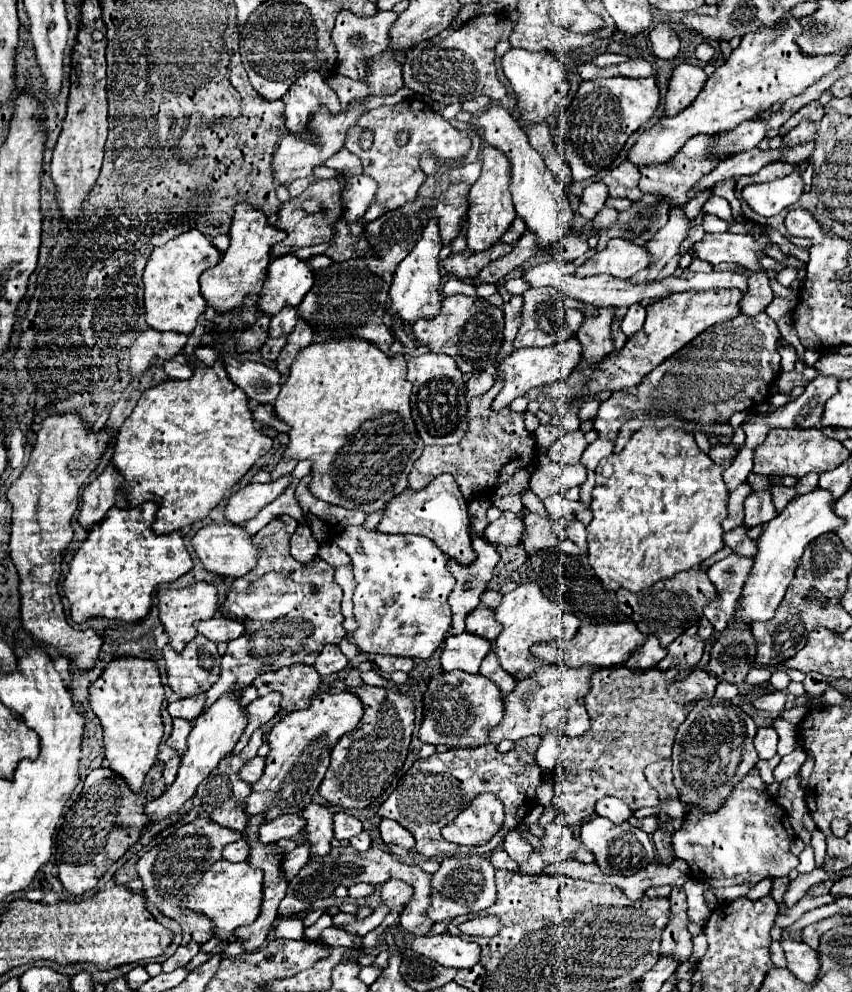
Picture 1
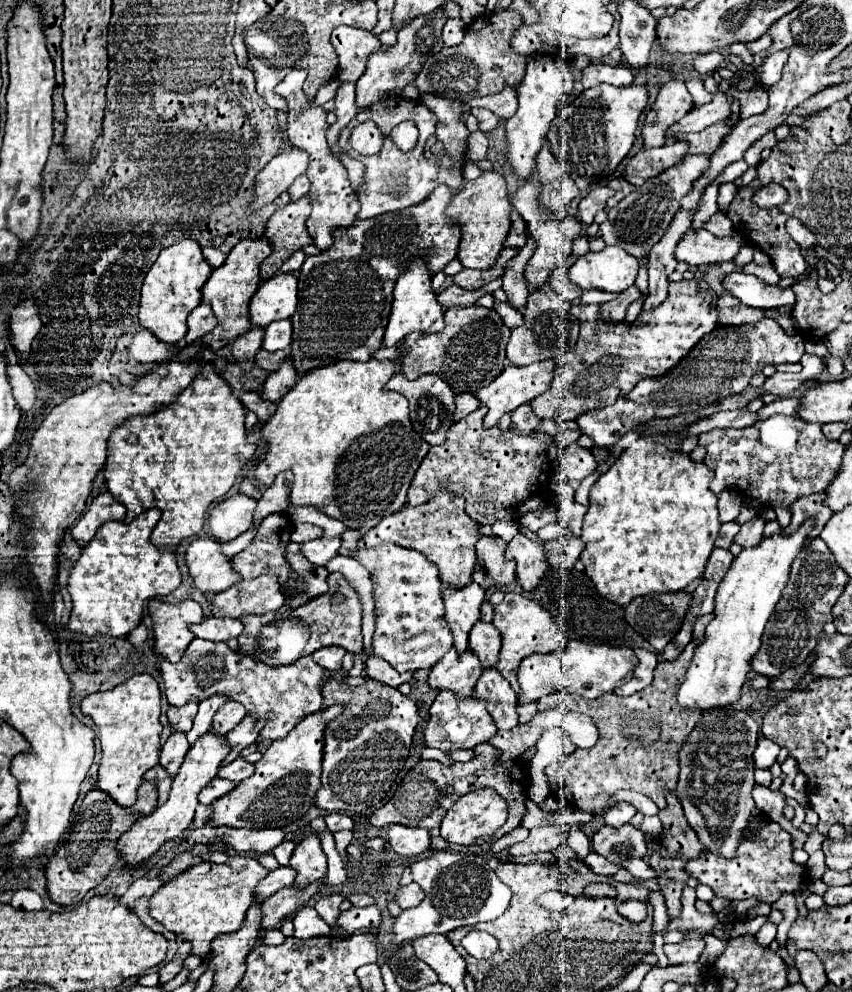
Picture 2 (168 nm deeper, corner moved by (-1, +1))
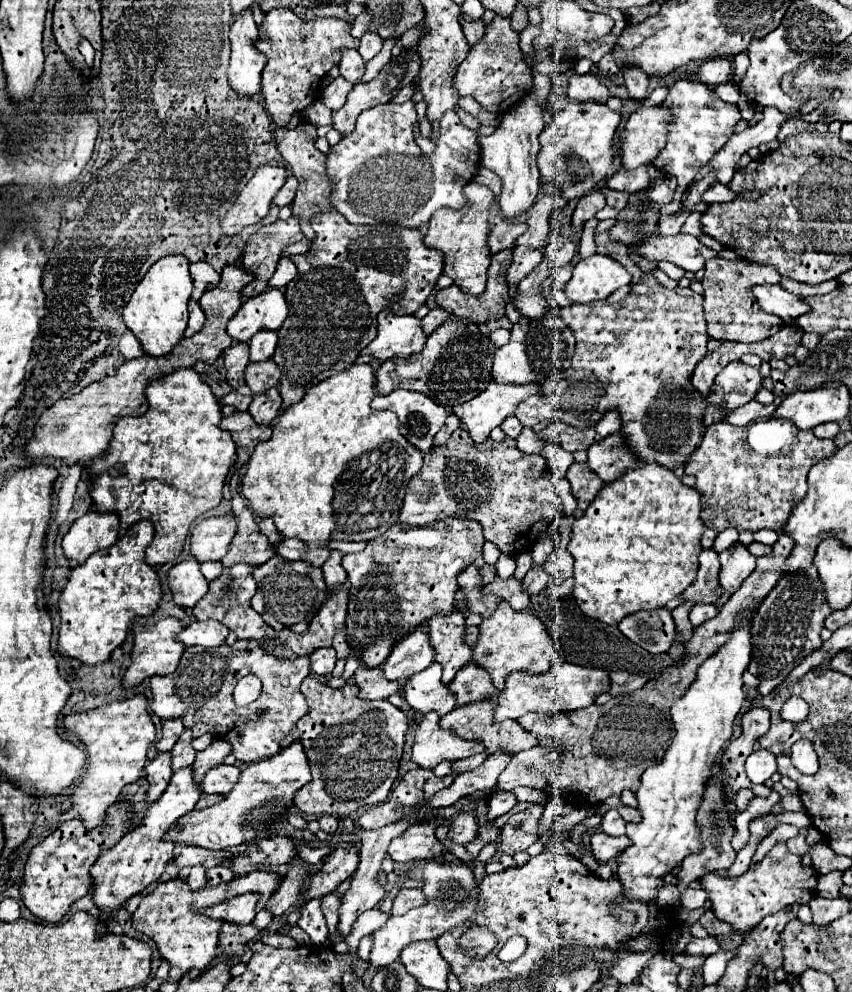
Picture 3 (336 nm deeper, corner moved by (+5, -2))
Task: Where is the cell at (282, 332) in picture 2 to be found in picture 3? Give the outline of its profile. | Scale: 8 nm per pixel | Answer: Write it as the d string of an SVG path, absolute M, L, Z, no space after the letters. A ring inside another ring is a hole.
M259 332L251 342L249 342L249 348L251 348L251 362L259 362L259 360L267 360L273 356L275 352L275 346L277 346L277 332Z

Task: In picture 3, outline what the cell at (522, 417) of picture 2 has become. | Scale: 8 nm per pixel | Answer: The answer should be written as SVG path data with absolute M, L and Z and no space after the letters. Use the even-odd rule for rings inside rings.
M509 416L509 418L501 424L501 430L505 432L505 436L507 436L507 438L513 438L513 440L519 436L521 428L523 428L523 426L521 426L521 422L519 422L517 416Z

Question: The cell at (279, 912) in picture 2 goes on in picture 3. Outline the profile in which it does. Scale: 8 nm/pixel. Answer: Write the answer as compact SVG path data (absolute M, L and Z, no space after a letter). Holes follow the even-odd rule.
M223 924L221 926L221 936L219 936L219 946L223 950L223 954L227 956L239 956L241 954L241 946L255 940L259 934L259 930L253 924Z

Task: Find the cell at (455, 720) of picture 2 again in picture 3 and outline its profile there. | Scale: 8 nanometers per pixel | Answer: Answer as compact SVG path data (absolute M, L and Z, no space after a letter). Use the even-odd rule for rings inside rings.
M427 712L415 732L411 760L421 768L433 768L441 760L461 760L483 752L481 740L461 740L453 732L443 730L435 712Z

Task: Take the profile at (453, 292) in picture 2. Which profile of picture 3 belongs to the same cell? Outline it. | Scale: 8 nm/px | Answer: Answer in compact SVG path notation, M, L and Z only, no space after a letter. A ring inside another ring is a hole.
M435 306L435 308L431 308L429 314L421 320L421 326L423 326L423 330L425 330L427 334L431 334L437 326L441 326L441 324L443 324L445 320L449 320L449 318L453 318L451 312L445 312L445 308Z

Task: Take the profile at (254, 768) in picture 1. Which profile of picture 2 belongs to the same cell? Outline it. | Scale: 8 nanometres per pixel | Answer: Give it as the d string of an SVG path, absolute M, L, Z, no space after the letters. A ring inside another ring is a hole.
M237 757L237 759L235 759L233 763L229 763L227 767L221 767L219 773L217 773L217 777L219 777L219 779L231 779L231 781L239 783L239 781L251 777L253 771L255 771L255 765L253 765L253 763L247 763L245 759Z

